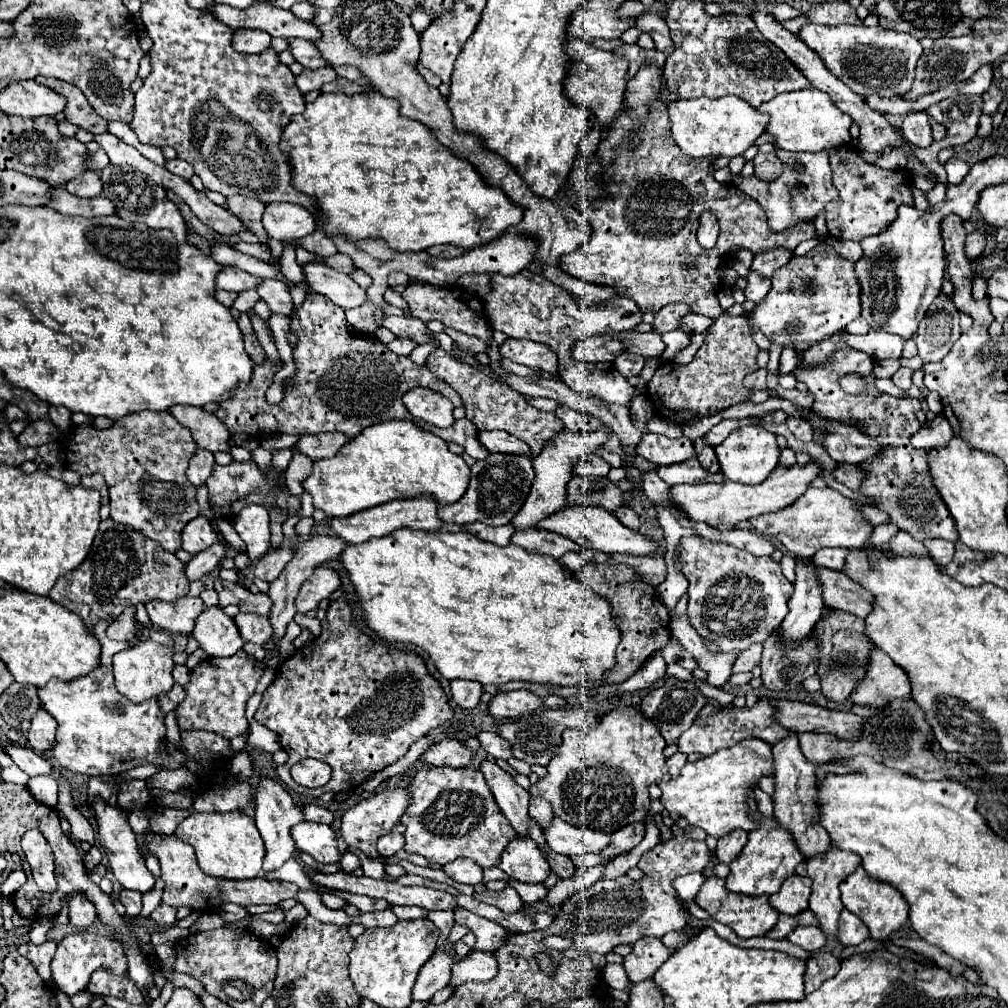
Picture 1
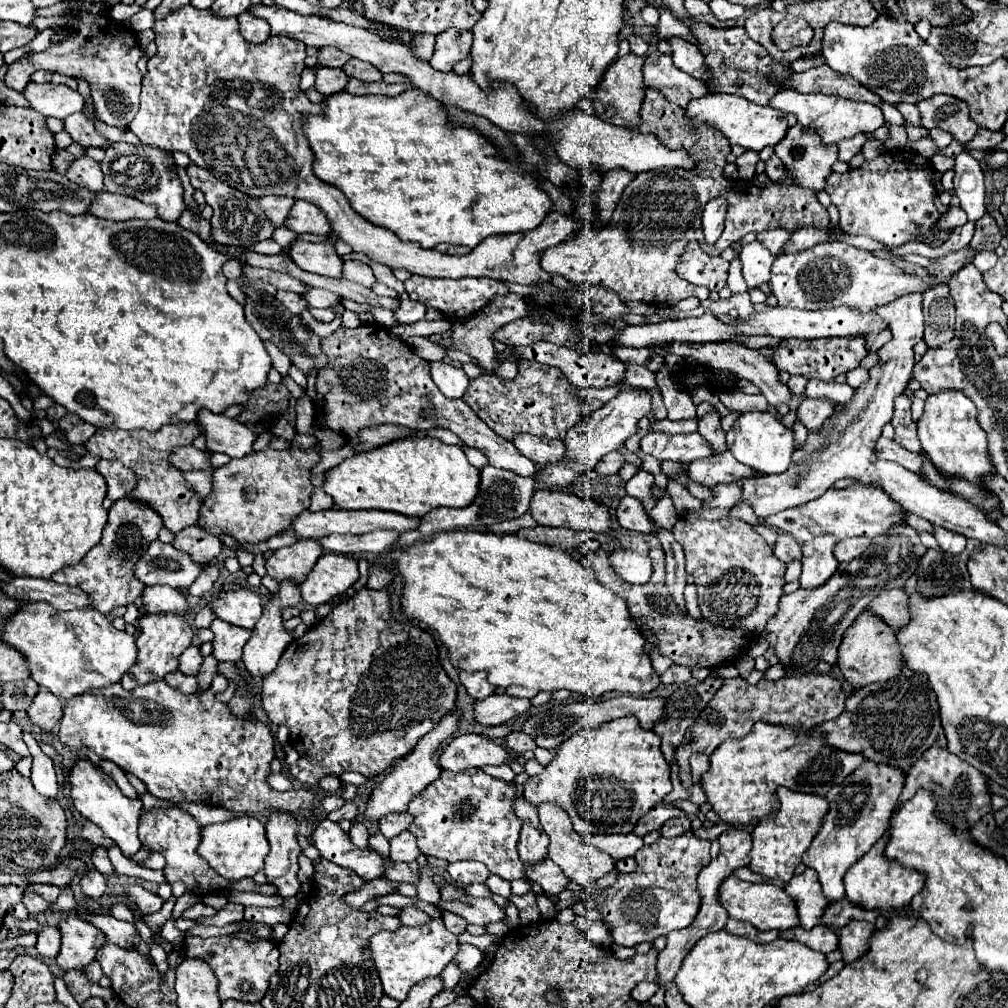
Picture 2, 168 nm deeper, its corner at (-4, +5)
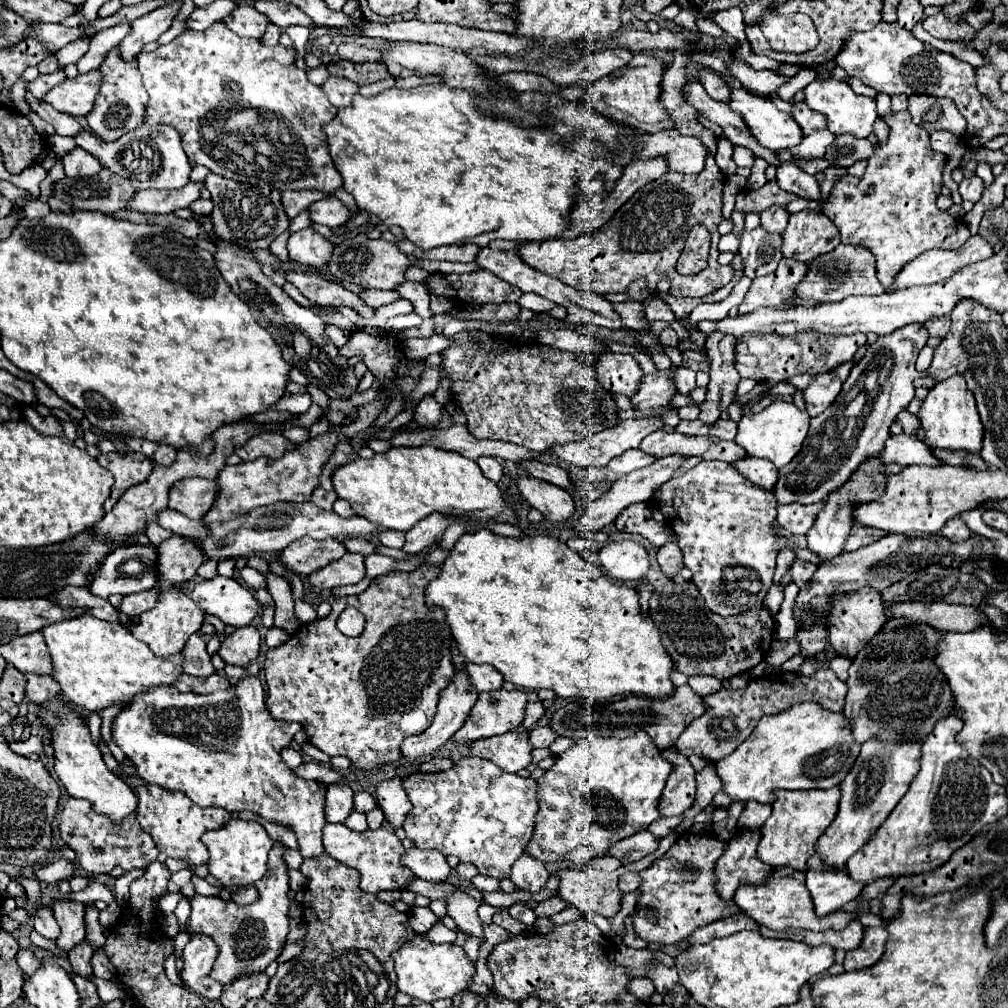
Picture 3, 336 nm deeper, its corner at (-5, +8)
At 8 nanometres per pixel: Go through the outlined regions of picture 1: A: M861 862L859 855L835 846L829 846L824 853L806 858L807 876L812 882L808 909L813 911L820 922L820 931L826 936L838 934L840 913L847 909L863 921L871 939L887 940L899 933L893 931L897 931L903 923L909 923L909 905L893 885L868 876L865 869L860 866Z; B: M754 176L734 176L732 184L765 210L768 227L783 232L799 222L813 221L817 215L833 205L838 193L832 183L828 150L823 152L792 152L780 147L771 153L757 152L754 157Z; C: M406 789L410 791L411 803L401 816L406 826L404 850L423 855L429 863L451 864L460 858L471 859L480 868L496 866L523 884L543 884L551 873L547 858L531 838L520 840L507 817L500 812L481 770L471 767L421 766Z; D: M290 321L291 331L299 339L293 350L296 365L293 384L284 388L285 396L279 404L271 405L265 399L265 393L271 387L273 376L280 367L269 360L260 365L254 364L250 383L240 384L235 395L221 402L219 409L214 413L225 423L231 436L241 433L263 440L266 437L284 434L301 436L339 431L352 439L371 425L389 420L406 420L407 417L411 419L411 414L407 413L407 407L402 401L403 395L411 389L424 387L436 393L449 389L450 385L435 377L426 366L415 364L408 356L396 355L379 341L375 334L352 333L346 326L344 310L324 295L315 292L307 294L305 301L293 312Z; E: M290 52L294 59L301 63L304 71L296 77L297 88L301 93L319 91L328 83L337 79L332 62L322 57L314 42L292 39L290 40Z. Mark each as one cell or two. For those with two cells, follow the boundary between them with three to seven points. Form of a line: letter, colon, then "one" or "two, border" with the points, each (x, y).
A: two, border (860, 866), (839, 884), (839, 898), (844, 908)
B: two, border (774, 151), (782, 165), (778, 175), (770, 180), (754, 176)
C: two, border (516, 838), (502, 851), (498, 866)
D: one
E: two, border (331, 66), (326, 65), (321, 68), (304, 69)

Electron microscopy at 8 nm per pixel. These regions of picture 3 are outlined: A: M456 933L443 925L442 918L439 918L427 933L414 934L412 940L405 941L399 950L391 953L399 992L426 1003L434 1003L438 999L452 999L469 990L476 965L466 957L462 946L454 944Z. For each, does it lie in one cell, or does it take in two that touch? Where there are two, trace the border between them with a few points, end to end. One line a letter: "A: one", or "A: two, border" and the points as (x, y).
A: two, border (425, 934), (433, 942), (453, 942)

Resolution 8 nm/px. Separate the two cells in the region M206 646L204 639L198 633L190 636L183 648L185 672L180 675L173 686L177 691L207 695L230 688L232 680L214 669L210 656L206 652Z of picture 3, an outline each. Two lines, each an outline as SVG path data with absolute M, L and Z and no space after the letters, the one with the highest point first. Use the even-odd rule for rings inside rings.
M198 634L190 636L186 646L183 648L185 652L184 669L185 673L193 676L206 677L216 673L210 656L208 656L207 644L204 639Z
M184 672L173 687L182 693L207 695L215 693L215 691L229 689L231 684L232 680L222 672L216 672L206 677L193 676Z

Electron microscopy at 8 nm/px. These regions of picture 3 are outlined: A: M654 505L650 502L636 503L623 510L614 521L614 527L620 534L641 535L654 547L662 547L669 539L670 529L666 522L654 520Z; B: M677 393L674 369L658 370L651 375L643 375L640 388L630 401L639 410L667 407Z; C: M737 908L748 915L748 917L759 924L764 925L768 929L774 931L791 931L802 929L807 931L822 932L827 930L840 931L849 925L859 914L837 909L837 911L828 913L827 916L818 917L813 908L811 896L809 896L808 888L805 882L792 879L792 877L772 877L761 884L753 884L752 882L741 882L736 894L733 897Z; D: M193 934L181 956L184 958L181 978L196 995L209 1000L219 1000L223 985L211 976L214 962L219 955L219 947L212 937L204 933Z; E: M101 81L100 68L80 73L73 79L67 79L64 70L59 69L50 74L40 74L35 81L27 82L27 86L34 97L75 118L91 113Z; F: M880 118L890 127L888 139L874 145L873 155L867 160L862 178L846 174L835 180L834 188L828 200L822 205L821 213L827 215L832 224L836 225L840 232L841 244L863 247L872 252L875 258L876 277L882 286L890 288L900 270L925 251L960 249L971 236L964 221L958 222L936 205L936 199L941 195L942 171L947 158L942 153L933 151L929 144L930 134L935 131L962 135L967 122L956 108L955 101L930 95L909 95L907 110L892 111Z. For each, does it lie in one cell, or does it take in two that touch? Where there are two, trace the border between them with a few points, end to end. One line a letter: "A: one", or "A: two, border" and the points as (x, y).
A: one
B: one
C: one
D: one
E: two, border (66, 79), (56, 84), (43, 97), (43, 100)
F: two, border (907, 109), (911, 119), (929, 134)

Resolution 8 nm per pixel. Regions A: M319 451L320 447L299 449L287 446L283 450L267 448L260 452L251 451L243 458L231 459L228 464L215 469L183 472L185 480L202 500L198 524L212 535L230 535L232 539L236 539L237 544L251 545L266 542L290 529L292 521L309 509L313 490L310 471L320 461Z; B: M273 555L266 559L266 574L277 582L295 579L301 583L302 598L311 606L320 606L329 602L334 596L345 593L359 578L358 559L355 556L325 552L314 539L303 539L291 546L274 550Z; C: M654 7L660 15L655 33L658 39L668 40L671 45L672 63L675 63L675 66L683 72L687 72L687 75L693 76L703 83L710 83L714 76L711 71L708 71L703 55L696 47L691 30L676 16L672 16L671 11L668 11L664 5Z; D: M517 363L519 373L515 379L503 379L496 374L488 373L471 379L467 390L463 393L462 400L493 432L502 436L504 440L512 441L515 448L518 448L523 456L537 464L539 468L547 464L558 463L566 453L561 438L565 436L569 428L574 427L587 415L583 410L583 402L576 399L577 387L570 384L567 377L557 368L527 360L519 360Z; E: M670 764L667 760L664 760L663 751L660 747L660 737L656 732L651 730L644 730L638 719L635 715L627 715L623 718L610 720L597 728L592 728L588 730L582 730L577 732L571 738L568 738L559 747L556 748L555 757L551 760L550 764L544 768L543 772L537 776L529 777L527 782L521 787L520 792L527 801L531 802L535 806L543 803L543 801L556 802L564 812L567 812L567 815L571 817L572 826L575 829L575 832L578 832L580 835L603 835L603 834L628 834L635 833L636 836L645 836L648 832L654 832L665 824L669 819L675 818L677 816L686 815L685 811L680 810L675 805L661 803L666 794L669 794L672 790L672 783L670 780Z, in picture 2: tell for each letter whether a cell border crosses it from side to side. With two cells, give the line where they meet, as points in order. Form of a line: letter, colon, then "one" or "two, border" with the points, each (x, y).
A: two, border (212, 469), (211, 489), (202, 501)
B: two, border (325, 552), (314, 562), (310, 572), (301, 583)
C: two, border (667, 39), (671, 35), (678, 36), (695, 44)
D: two, border (560, 439), (519, 432), (512, 441)
E: two, border (660, 803), (657, 803), (637, 821), (633, 826), (633, 831)

